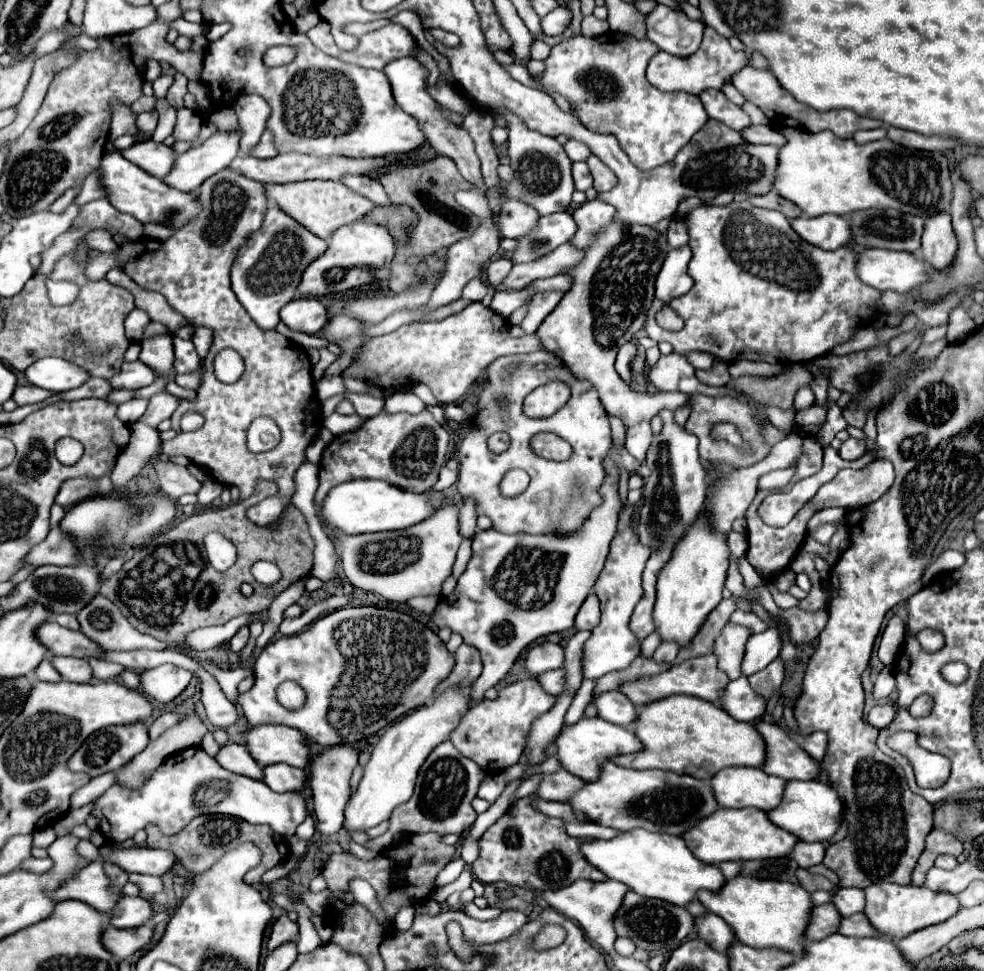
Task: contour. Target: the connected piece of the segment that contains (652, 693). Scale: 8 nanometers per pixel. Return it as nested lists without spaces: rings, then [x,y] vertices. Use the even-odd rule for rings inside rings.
[[[709,654],[709,656],[699,656],[699,658],[691,658],[691,660],[685,660],[683,664],[667,670],[667,672],[661,672],[653,678],[643,678],[643,680],[635,680],[635,682],[629,682],[625,686],[621,686],[619,690],[629,696],[629,700],[639,706],[639,708],[645,708],[647,704],[659,700],[659,698],[669,698],[669,696],[675,696],[675,694],[687,694],[687,696],[697,696],[697,698],[703,698],[703,700],[709,700],[709,702],[719,702],[721,698],[721,692],[725,690],[725,686],[729,684],[729,678],[725,676],[725,672],[721,672],[717,668],[717,656],[715,654]]]

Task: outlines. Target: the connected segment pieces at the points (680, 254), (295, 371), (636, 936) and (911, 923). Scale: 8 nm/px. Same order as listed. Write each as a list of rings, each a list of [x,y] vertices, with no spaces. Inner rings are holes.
[[[687,244],[667,252],[665,262],[661,266],[661,272],[657,276],[655,298],[669,302],[669,300],[683,296],[691,290],[693,278],[687,274],[689,260],[691,260],[691,248]]]
[[[225,168],[207,178],[199,192],[203,212],[193,222],[177,230],[169,240],[161,242],[141,238],[121,246],[115,254],[99,254],[89,262],[85,274],[91,280],[101,280],[101,276],[109,272],[109,266],[119,266],[141,288],[163,294],[169,306],[183,314],[189,324],[213,330],[213,346],[205,358],[205,374],[203,384],[197,390],[197,400],[179,400],[179,406],[171,416],[177,436],[163,446],[163,452],[169,456],[187,456],[197,466],[207,468],[219,484],[237,486],[241,490],[241,500],[251,496],[259,478],[273,480],[279,492],[247,510],[247,518],[251,522],[267,524],[283,514],[295,494],[295,472],[307,460],[305,450],[321,430],[321,404],[315,396],[307,352],[277,330],[257,328],[231,290],[231,264],[239,248],[255,230],[261,228],[269,206],[265,184]],[[223,348],[243,352],[245,372],[235,384],[223,384],[213,374],[213,358]],[[187,410],[195,410],[205,418],[205,424],[197,432],[179,430],[179,418]],[[259,416],[273,418],[281,430],[281,442],[273,450],[262,454],[249,452],[245,440],[249,424]]]
[[[629,890],[621,910],[617,912],[615,928],[617,928],[617,936],[629,936],[639,948],[645,948],[649,952],[659,952],[659,950],[665,952],[677,948],[677,944],[681,944],[691,934],[693,920],[695,918],[685,908],[679,908],[665,900],[643,898],[637,896],[633,890]]]
[[[881,882],[881,884],[873,884],[865,888],[865,896],[867,896],[867,906],[865,906],[867,918],[883,936],[893,938],[893,940],[905,938],[907,934],[927,928],[931,924],[945,922],[959,910],[959,898],[955,894],[935,892],[927,886],[913,886],[913,884],[899,886],[899,884]]]

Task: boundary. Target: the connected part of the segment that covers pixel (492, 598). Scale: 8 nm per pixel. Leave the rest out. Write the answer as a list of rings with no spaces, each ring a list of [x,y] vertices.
[[[613,446],[607,460],[607,480],[601,486],[601,496],[603,504],[591,512],[591,516],[585,520],[585,524],[569,534],[569,536],[533,536],[533,534],[503,534],[493,528],[477,532],[473,536],[473,556],[465,568],[465,572],[459,576],[457,586],[453,594],[443,596],[433,610],[433,624],[437,628],[449,628],[451,632],[461,634],[463,642],[469,646],[475,646],[481,652],[483,658],[483,672],[475,680],[471,688],[471,698],[473,702],[481,702],[483,692],[491,686],[495,686],[515,664],[519,654],[537,638],[553,634],[553,632],[563,632],[573,628],[575,614],[579,612],[581,604],[585,598],[591,594],[591,588],[605,564],[605,558],[609,554],[609,544],[615,536],[617,520],[619,520],[619,510],[621,510],[621,498],[617,492],[617,476],[619,476],[619,466],[625,466],[631,474],[639,470],[641,462],[635,460],[625,448]]]

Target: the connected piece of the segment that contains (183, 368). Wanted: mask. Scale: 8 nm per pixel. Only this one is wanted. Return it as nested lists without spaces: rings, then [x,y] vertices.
[[[173,336],[173,346],[175,346],[175,372],[177,374],[195,372],[199,366],[199,356],[193,348],[193,342]]]

